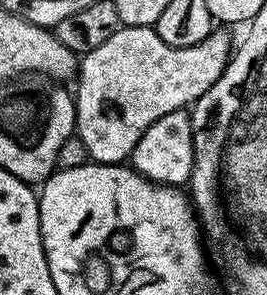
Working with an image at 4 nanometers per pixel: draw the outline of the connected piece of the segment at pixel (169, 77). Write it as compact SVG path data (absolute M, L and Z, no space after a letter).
M123 25L116 35L100 43L96 51L85 54L76 70L78 93L76 89L73 94L74 123L76 136L84 143L87 158L100 165L123 164L136 143L140 143L140 135L144 135L144 131L152 127L156 119L168 115L168 111L186 109L199 101L204 91L208 91L208 87L220 79L231 56L232 44L226 33L212 31L192 47L172 47L160 39L157 28Z

